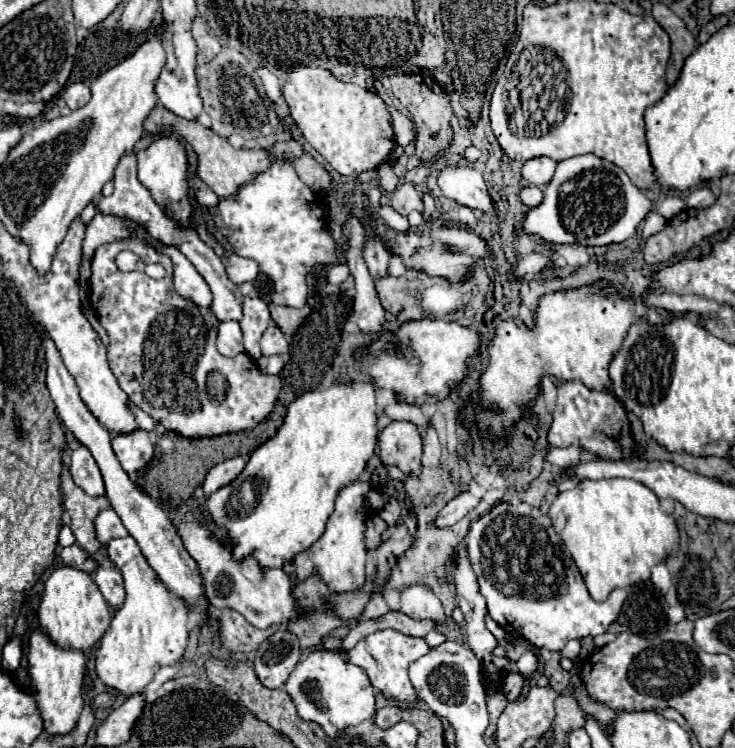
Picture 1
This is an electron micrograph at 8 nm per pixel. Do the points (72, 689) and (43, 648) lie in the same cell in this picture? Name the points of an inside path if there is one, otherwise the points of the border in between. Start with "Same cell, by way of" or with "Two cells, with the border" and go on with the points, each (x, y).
Same cell, by way of (59, 682)

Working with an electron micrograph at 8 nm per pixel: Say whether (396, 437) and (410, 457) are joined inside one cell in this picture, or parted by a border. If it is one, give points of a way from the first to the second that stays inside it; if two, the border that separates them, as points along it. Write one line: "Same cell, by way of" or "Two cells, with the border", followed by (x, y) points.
Same cell, by way of (409, 452)

